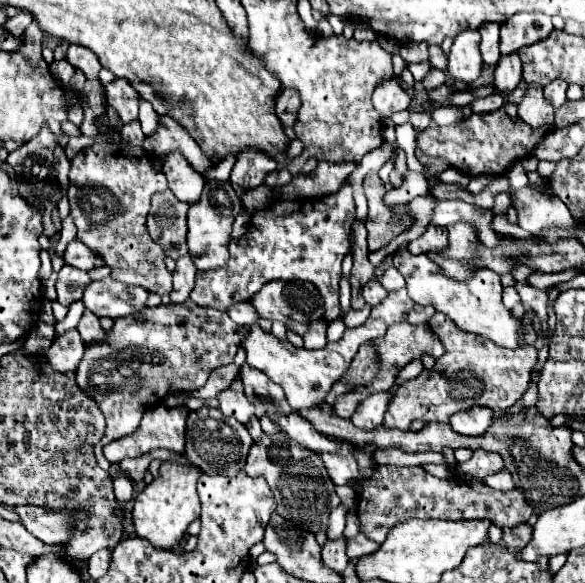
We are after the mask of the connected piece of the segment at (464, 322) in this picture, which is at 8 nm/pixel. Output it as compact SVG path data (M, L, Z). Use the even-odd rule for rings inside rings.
M400 249L394 255L394 267L404 275L408 295L418 305L432 305L436 311L448 315L460 329L488 337L502 347L516 347L520 343L518 331L524 329L522 321L516 321L502 303L502 283L490 269L476 269L470 279L456 281L442 273L442 269L428 255L412 255L408 249Z

